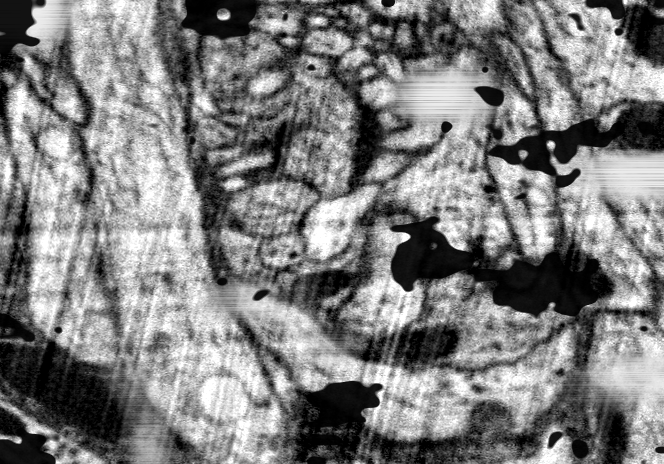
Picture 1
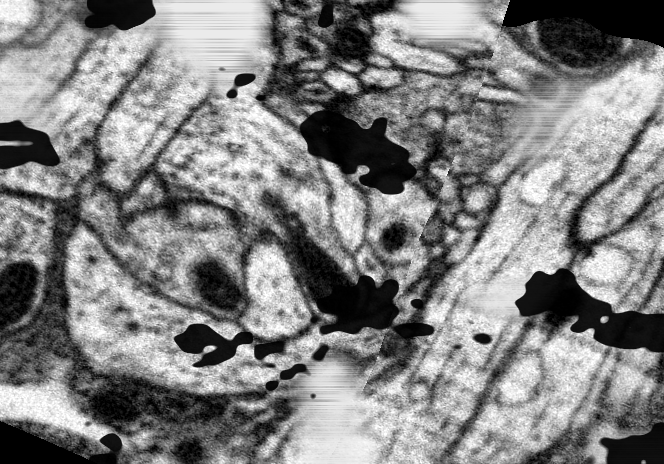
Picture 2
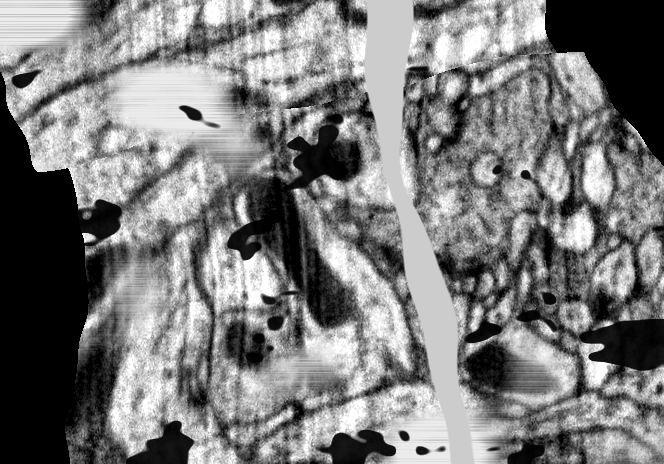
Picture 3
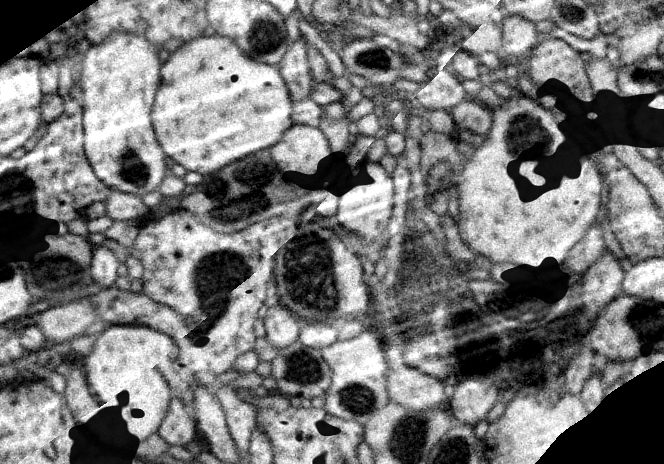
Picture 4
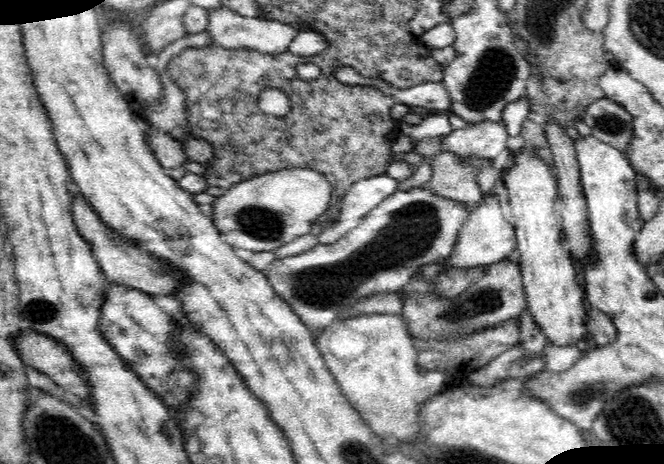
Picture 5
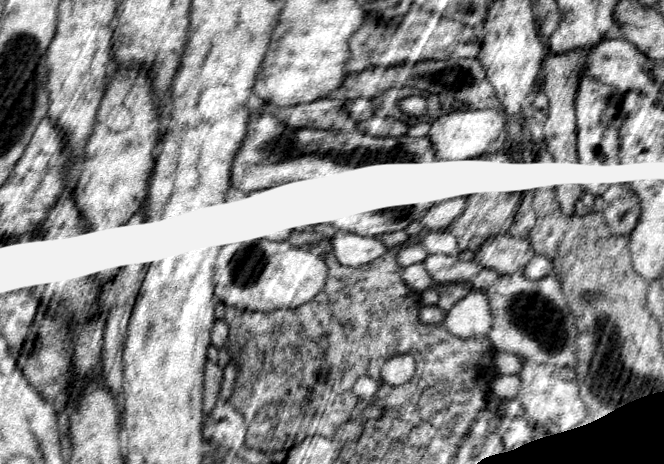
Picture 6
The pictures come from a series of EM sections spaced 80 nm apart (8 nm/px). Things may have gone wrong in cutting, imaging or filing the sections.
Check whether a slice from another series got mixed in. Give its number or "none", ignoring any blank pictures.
4

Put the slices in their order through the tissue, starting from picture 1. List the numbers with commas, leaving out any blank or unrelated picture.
1, 2, 3, 5, 6

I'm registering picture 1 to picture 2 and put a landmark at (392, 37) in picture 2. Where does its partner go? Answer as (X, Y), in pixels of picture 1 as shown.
(357, 24)

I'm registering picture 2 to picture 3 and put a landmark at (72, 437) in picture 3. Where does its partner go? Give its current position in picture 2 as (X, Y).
(59, 398)

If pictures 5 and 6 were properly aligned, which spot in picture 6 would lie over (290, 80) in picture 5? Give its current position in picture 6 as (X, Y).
(346, 383)

